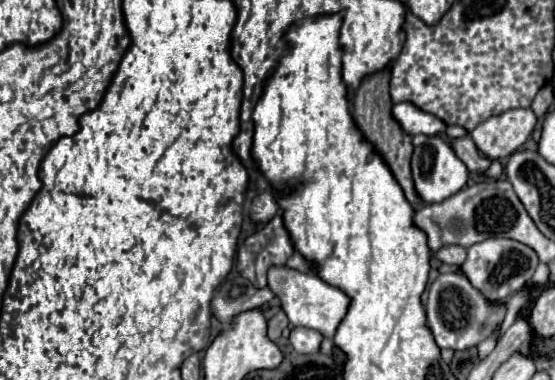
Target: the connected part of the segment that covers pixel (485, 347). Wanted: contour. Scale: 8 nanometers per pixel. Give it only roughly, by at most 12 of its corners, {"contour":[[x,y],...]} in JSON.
{"contour":[[500,329],[478,345],[478,359],[484,359],[494,347]]}

